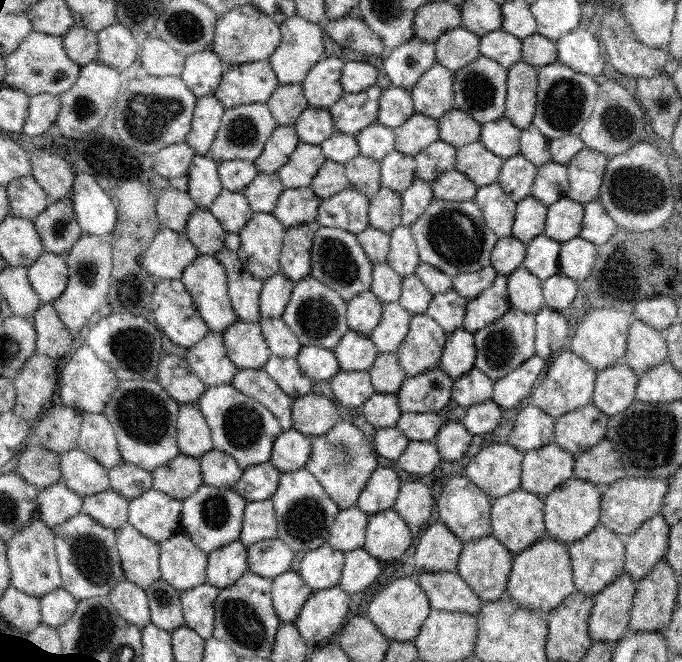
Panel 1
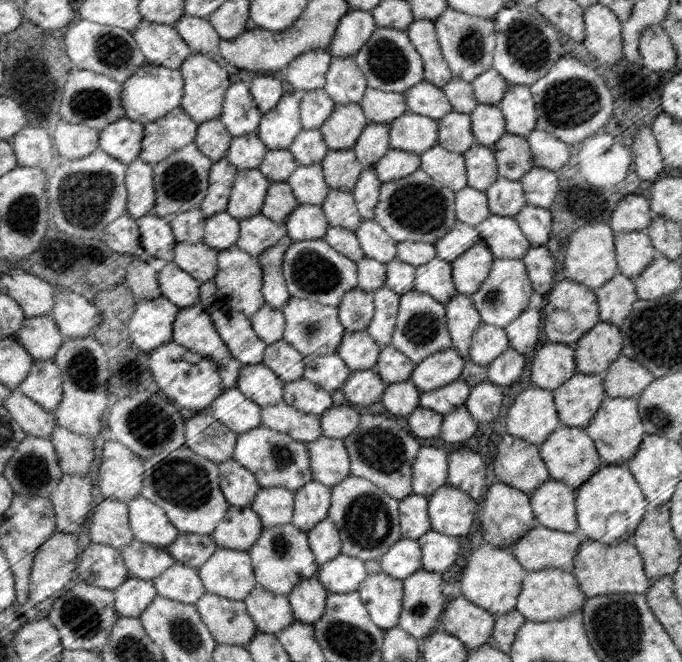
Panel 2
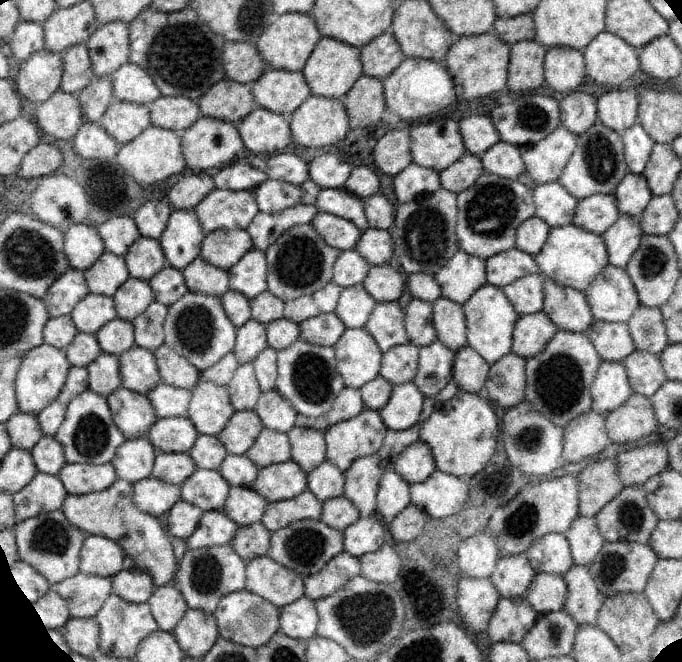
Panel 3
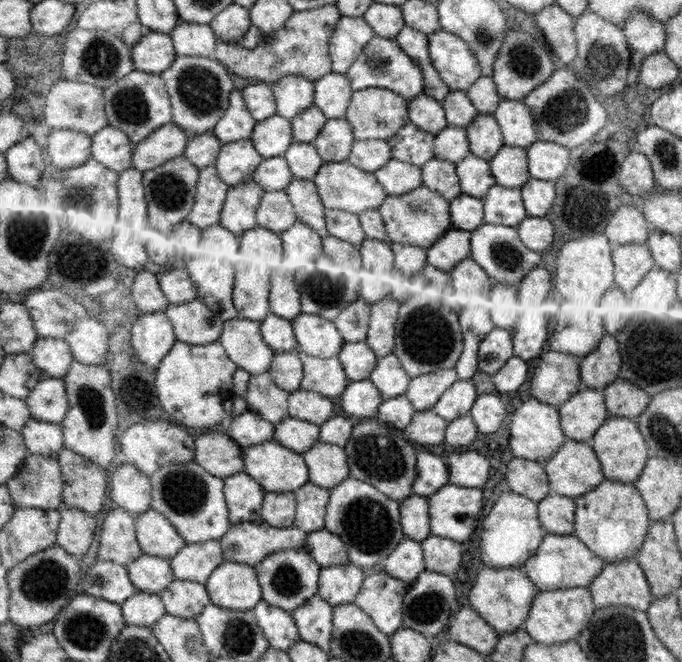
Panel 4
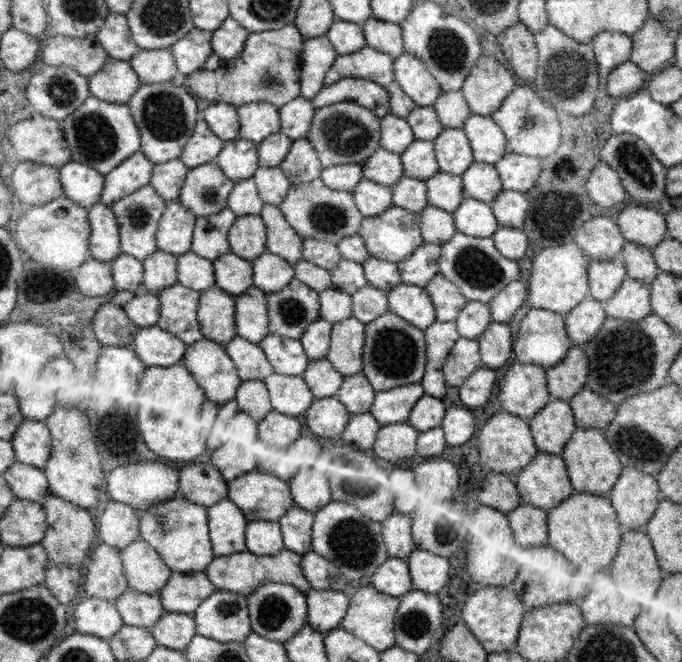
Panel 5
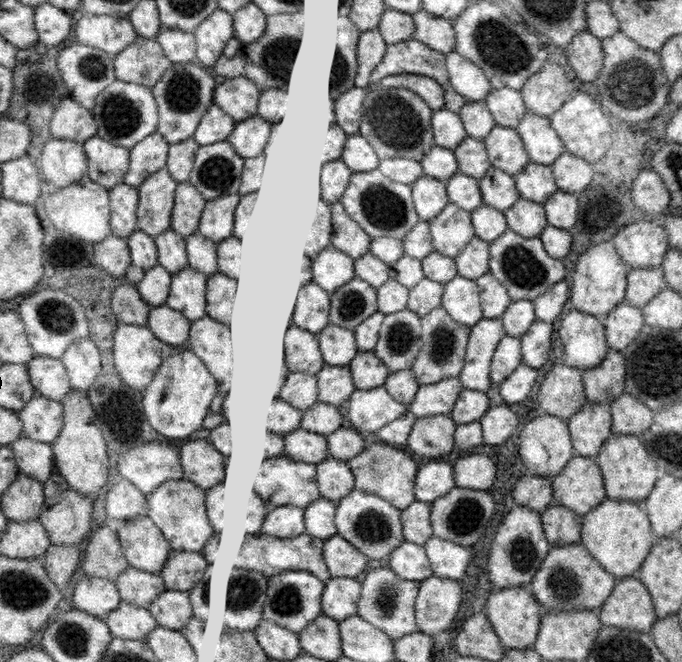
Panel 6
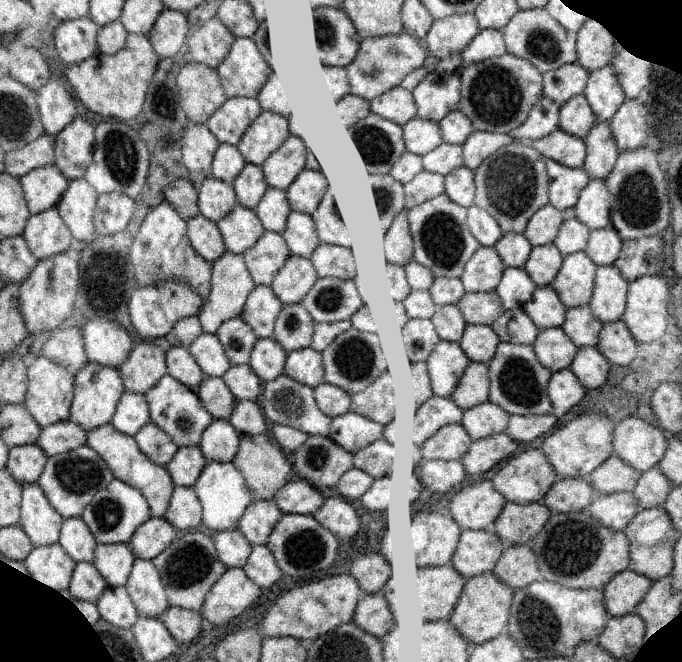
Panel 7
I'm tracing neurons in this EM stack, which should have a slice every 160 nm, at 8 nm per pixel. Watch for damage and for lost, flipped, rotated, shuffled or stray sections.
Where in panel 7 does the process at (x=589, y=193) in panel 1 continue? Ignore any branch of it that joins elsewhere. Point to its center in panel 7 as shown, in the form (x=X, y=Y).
(x=609, y=301)

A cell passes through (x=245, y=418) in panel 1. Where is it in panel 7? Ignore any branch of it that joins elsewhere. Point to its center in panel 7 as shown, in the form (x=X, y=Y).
(x=177, y=409)

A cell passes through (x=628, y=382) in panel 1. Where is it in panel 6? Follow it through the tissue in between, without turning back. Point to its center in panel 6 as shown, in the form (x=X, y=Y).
(x=626, y=322)

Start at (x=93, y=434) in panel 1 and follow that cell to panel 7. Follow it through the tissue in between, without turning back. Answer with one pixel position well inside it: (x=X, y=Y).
(x=51, y=393)

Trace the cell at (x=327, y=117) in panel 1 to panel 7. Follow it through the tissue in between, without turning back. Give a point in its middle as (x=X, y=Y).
(x=377, y=145)

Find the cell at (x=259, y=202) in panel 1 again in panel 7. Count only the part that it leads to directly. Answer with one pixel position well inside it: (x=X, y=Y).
(x=274, y=212)

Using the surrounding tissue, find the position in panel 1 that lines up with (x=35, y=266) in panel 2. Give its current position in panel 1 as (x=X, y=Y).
(x=75, y=166)

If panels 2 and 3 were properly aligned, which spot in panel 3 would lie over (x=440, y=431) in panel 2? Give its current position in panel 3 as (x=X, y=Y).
(x=374, y=194)

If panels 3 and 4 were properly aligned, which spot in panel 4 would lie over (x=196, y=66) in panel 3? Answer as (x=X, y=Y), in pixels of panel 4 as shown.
(x=647, y=349)

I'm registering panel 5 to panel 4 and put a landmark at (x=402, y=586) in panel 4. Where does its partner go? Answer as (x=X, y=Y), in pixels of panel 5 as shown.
(x=391, y=602)

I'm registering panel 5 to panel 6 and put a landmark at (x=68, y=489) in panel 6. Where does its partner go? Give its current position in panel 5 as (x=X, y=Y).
(x=65, y=522)

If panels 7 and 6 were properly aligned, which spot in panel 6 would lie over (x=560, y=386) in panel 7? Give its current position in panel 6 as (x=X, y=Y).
(x=553, y=251)

